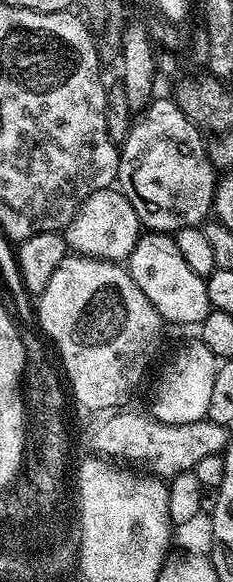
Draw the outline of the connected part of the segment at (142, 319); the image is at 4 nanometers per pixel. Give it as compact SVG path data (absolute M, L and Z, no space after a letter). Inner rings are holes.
M77 253L67 254L64 261L60 261L60 269L56 269L56 273L52 273L52 281L48 281L46 288L42 290L41 295L36 299L36 311L38 307L38 327L42 331L49 329L49 340L53 344L54 349L62 347L62 352L66 355L66 364L70 369L70 375L74 381L70 384L71 393L74 395L74 403L79 408L87 411L92 410L108 410L113 412L115 409L122 409L127 406L126 403L138 391L138 386L146 379L146 374L150 371L150 366L154 363L154 358L158 355L158 350L162 347L162 327L164 328L164 320L161 313L152 305L152 301L148 301L148 297L144 297L144 293L140 293L140 289L136 285L136 281L132 281L129 270L125 266L119 265L117 262L109 259L94 259L90 255L80 255Z

